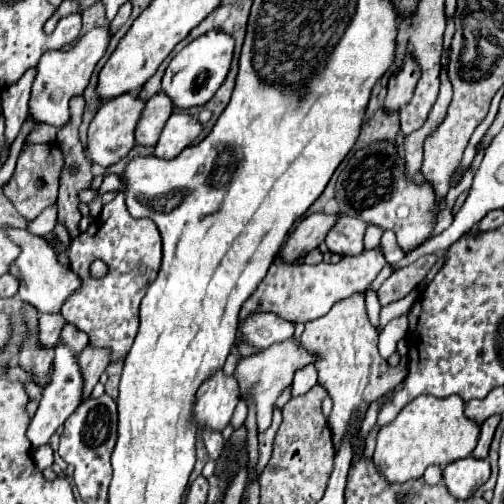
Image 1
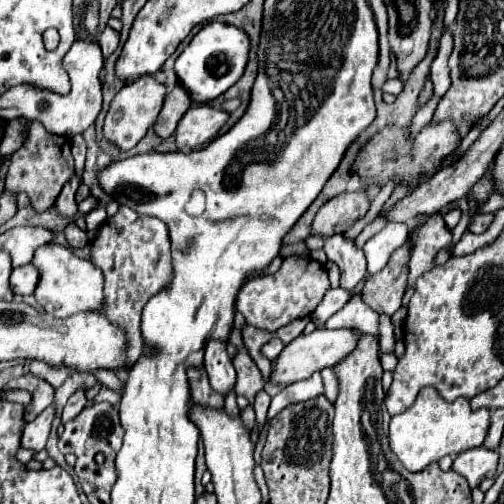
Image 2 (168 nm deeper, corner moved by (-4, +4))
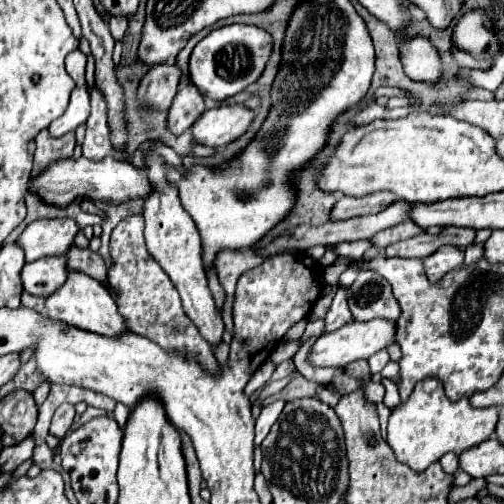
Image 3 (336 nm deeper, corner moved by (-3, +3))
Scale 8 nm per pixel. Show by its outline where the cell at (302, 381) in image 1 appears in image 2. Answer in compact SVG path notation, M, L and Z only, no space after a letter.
M316 372L314 376L306 378L306 380L300 380L296 384L290 384L286 386L282 392L278 392L278 398L272 398L270 402L270 408L268 408L268 420L274 418L282 408L286 408L288 404L294 404L294 402L306 402L310 398L316 398L324 392L324 386L322 386L322 378L320 378L320 372Z

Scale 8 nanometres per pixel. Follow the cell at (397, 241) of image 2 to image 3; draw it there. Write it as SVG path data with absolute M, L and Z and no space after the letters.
M351 241L351 243L339 243L339 245L327 245L327 249L333 249L339 257L355 257L359 259L367 249L371 247L369 241Z

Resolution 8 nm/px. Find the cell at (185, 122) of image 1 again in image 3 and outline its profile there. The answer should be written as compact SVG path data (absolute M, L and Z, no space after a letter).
M227 105L207 109L191 129L197 143L207 147L221 147L247 133L253 119L255 113L245 105Z

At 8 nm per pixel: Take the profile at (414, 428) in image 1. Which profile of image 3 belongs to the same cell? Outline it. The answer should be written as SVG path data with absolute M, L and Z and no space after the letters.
M423 379L415 385L409 399L391 413L387 425L387 443L395 451L397 459L407 463L413 471L425 471L449 451L461 455L469 447L487 441L495 433L497 425L497 407L475 409L467 397L453 403L447 399L439 381L433 389L427 381L429 379Z

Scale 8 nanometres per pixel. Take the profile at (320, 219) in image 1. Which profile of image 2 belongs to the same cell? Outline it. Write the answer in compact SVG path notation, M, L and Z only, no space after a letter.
M366 190L342 192L328 200L312 220L312 236L330 238L338 232L346 232L358 218L366 214L370 206Z

